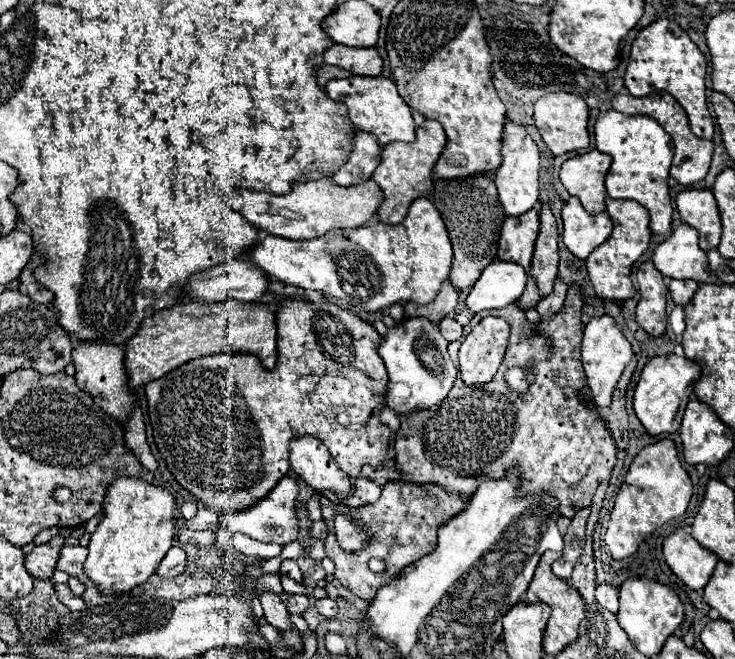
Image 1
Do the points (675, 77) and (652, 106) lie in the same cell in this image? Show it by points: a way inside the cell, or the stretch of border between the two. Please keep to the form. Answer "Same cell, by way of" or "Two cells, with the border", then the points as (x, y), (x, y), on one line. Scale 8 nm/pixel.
Two cells, with the border (624, 90), (634, 97), (645, 97), (656, 91), (670, 93), (686, 111), (692, 133), (702, 139), (713, 140)

